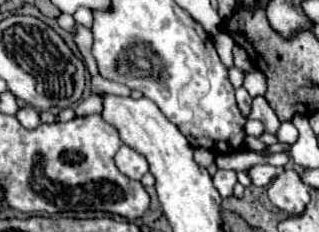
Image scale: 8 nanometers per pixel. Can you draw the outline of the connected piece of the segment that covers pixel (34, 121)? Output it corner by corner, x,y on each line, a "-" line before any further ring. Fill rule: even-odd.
21,108
19,112
17,112
17,120
25,126
25,128
37,128
39,124
41,124
41,120
39,120
39,112
37,110
33,110
33,108

